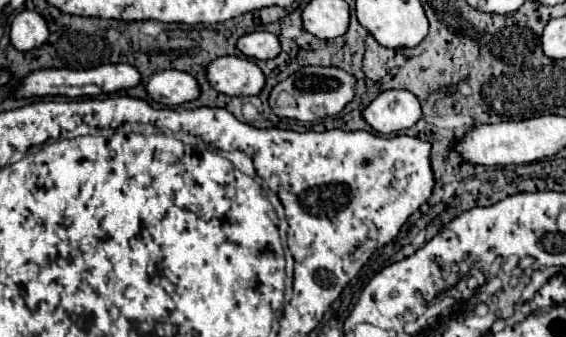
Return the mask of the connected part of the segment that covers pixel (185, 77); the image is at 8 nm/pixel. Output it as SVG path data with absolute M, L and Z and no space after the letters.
M179 70L155 72L147 80L145 90L153 102L163 106L177 106L177 104L195 100L199 96L197 80L191 74L179 72Z

